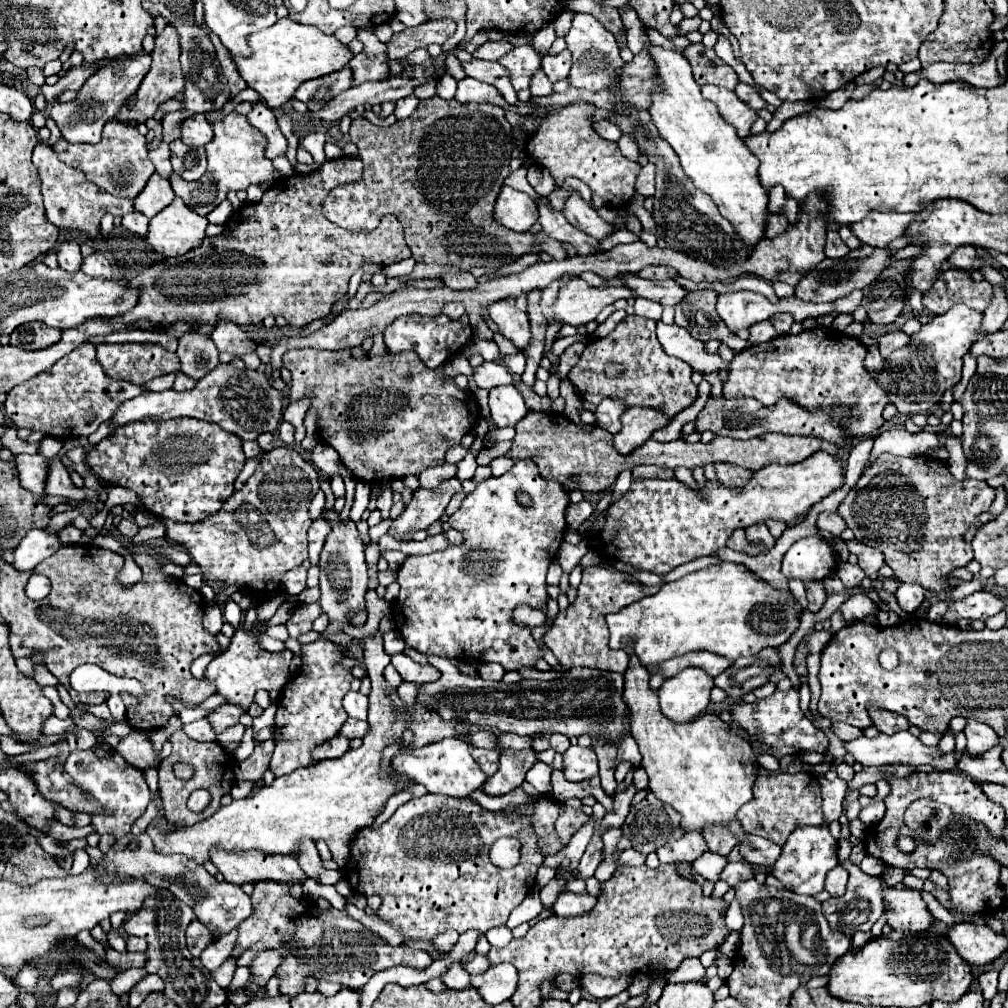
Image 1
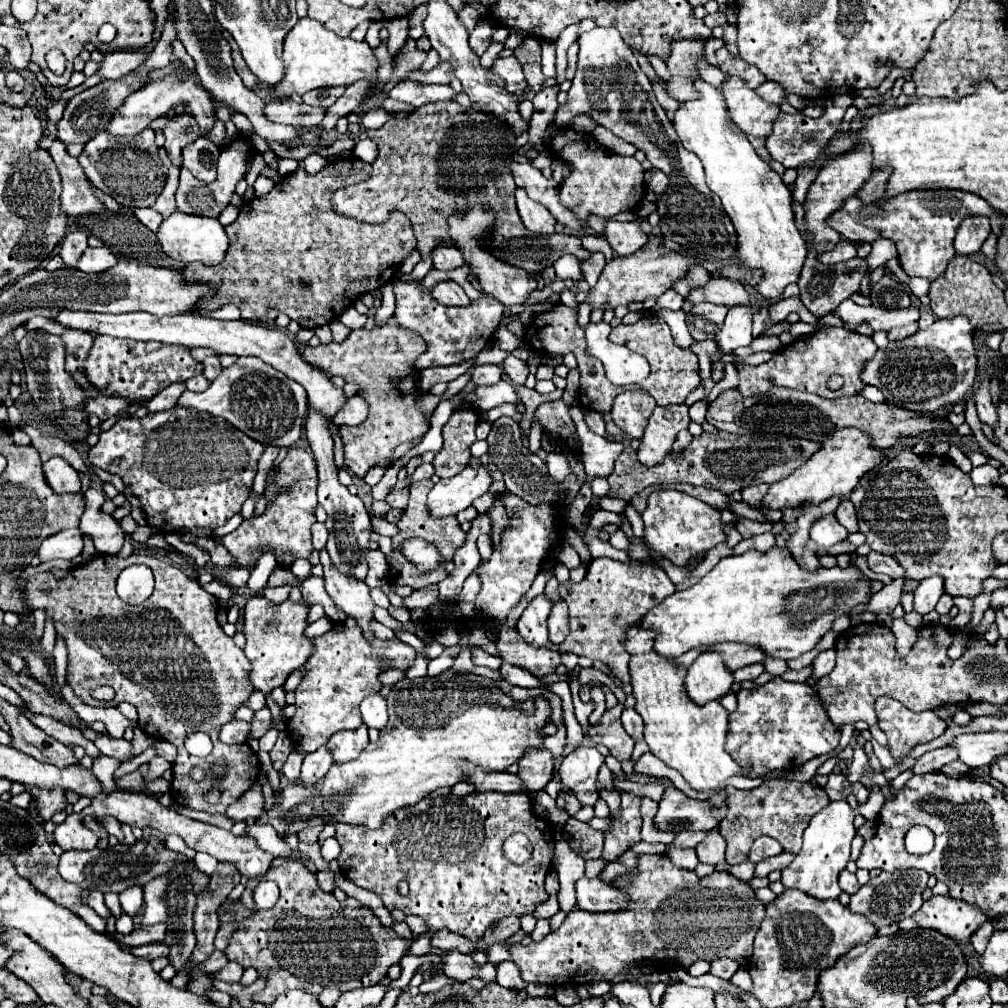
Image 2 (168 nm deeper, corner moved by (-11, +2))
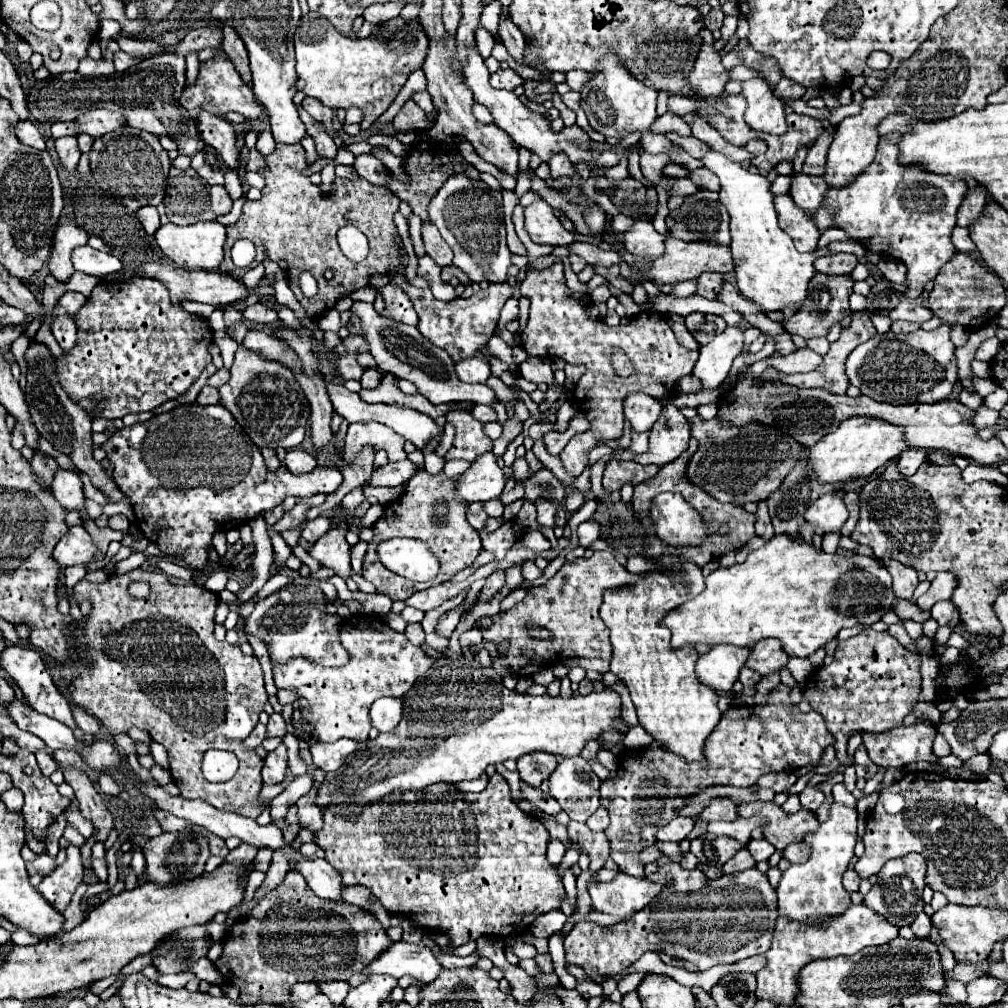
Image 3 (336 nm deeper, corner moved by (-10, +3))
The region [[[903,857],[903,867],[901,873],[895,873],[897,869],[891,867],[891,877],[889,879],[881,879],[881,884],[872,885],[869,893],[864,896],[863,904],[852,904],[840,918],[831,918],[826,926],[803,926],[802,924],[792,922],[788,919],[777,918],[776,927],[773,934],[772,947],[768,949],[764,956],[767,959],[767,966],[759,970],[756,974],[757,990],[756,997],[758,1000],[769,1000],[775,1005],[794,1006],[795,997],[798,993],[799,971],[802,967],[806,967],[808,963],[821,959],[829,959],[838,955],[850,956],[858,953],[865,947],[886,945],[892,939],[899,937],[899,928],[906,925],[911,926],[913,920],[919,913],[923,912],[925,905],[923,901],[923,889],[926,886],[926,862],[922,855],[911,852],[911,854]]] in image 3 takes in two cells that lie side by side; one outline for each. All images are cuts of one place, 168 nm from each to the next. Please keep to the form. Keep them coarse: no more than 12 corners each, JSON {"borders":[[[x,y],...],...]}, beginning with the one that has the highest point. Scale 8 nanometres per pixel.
{"borders":[[[903,857],[901,873],[872,885],[864,904],[896,927],[923,912],[925,859]],[[863,904],[826,926],[777,918],[758,1000],[794,1006],[808,963],[886,945],[899,928]]]}

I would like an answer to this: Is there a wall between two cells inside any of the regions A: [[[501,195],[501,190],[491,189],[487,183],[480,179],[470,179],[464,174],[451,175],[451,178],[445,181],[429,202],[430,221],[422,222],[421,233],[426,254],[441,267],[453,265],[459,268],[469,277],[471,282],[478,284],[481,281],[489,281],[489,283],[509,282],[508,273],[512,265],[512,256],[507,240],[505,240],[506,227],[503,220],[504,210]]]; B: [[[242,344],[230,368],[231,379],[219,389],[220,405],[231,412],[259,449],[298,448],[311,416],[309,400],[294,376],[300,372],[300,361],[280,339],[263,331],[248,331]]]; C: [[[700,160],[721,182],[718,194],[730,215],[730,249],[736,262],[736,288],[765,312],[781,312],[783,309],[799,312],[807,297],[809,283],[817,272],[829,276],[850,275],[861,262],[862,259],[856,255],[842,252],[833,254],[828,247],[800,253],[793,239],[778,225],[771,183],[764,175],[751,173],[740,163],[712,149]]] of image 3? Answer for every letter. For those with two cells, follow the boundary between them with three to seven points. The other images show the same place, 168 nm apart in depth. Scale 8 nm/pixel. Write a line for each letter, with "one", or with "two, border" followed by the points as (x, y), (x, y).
A: two, border (429, 222), (436, 227), (438, 233), (450, 248), (453, 256), (452, 264)
B: two, border (242, 345), (259, 352), (265, 358), (283, 362), (293, 372)
C: two, border (832, 254), (819, 256), (813, 262), (814, 268), (817, 271)

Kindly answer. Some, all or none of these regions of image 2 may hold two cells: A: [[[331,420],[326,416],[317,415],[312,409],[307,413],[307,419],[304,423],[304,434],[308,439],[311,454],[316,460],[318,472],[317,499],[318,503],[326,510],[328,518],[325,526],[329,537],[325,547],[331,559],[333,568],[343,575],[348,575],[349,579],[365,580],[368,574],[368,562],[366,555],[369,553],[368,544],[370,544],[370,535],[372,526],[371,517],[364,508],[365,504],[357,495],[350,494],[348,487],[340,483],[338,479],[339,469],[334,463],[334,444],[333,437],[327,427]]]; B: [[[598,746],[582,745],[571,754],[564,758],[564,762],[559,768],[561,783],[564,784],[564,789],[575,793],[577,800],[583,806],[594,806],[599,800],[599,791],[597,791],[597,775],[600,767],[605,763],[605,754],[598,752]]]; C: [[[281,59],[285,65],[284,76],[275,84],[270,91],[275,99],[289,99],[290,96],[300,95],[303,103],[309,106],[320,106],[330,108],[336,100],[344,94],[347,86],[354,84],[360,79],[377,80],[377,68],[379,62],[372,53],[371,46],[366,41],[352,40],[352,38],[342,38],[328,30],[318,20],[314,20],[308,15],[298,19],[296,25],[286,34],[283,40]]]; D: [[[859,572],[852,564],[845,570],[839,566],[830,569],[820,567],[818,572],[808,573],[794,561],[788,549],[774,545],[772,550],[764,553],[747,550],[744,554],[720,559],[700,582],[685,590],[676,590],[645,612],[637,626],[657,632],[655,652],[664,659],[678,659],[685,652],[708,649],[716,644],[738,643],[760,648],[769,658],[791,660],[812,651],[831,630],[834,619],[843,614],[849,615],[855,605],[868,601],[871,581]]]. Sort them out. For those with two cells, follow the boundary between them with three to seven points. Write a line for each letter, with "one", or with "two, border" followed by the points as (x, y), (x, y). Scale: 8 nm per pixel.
A: one
B: one
C: two, border (346, 86), (342, 84), (318, 87), (306, 91), (301, 96)
D: one

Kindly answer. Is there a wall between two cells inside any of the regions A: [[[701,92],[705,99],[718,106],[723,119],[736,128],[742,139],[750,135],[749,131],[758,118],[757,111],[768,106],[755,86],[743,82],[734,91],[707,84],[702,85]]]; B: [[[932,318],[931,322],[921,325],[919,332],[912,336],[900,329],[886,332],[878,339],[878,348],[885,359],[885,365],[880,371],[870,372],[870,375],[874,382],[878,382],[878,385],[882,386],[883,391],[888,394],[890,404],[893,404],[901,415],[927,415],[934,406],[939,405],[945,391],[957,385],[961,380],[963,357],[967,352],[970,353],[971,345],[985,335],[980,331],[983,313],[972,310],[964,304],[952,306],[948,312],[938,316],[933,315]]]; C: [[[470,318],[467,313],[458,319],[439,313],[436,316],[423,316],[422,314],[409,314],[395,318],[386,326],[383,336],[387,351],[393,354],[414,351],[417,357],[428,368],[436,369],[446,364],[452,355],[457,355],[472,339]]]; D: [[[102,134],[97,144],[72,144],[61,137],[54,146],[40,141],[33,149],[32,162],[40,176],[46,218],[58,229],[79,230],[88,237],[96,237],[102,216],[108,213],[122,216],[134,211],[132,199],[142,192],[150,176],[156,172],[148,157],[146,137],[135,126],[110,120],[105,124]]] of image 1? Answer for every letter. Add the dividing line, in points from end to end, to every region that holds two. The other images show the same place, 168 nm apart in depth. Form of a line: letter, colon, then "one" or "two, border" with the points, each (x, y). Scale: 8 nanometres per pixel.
A: two, border (734, 90), (738, 97), (756, 111)
B: two, border (910, 336), (906, 345), (895, 349), (886, 359)
C: one
D: two, border (52, 146), (53, 151), (64, 163), (78, 169), (88, 181), (113, 195), (131, 199)

